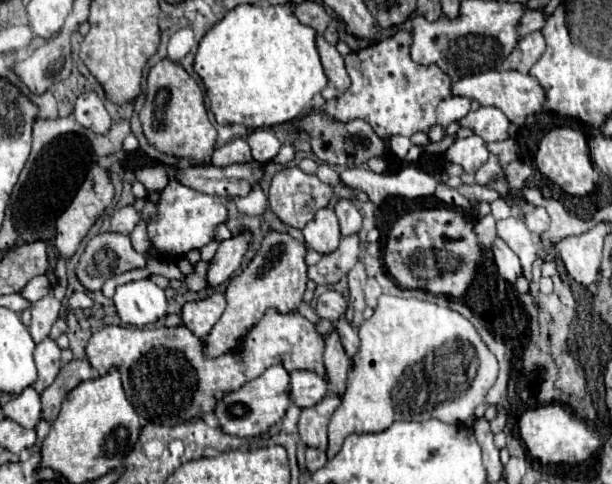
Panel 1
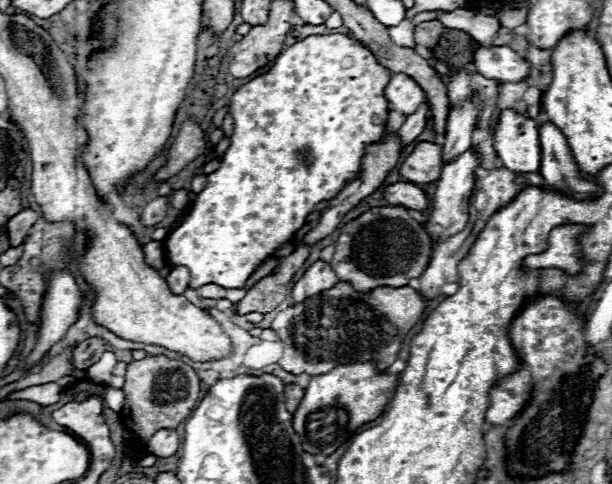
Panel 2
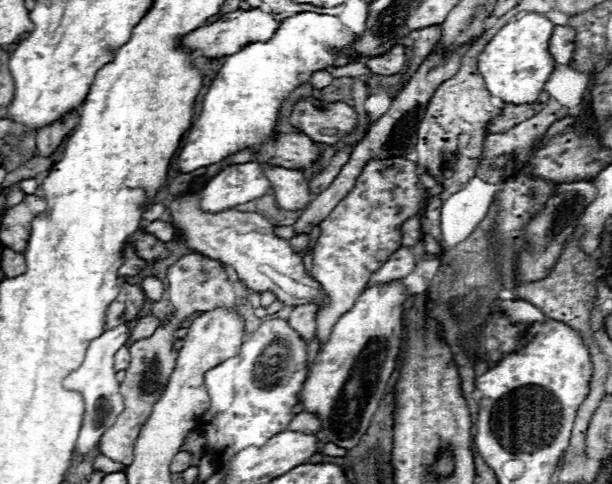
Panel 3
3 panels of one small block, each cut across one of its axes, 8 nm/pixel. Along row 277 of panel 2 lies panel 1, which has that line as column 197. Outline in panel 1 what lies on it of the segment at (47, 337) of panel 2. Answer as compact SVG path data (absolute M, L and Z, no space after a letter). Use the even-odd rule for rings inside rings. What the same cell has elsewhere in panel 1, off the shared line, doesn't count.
M242 4L230 10L216 26L212 26L200 40L200 48L194 58L194 70L206 86L210 98L210 110L218 124L242 124L248 130L264 126L276 126L298 118L312 102L314 94L320 94L328 84L316 50L316 32L310 26L300 24L288 4L282 6L252 6Z

